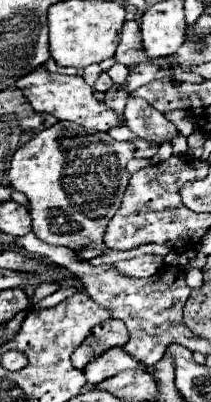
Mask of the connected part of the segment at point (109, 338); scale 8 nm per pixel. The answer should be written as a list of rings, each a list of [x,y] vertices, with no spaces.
[[[108,319],[98,323],[94,329],[90,329],[86,341],[72,353],[72,361],[76,369],[82,369],[98,355],[106,353],[106,349],[112,347],[124,347],[128,341],[128,329],[118,319]]]

